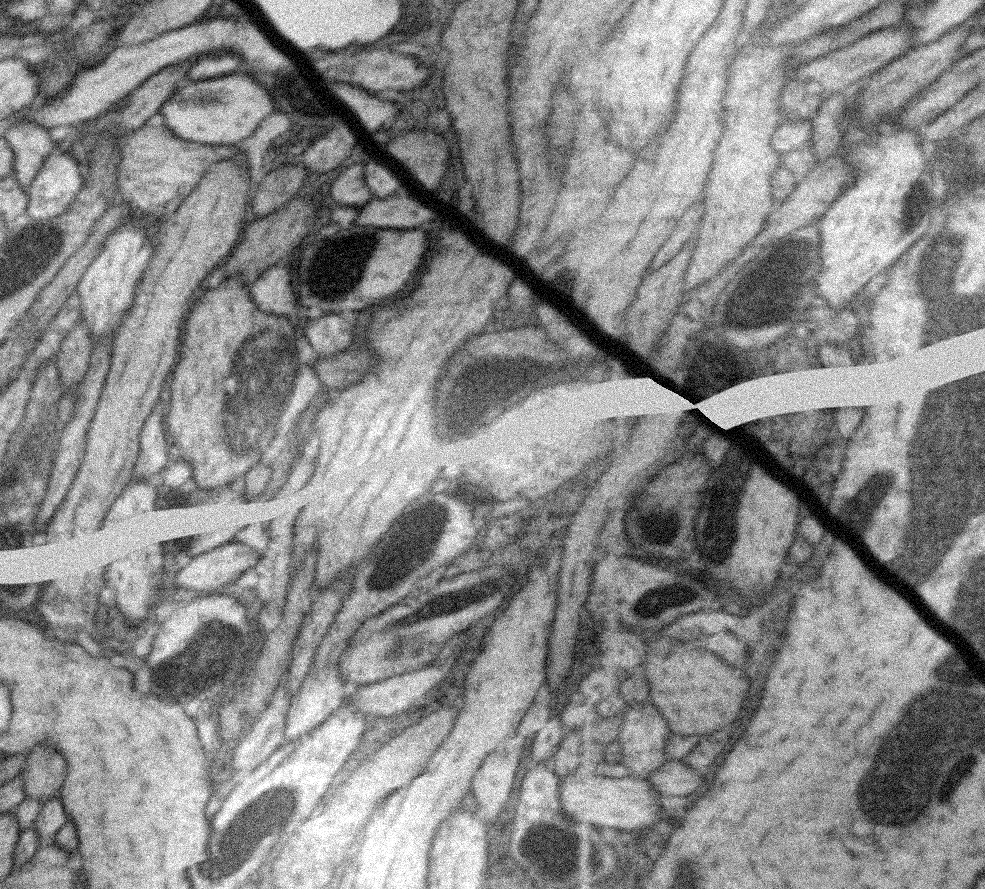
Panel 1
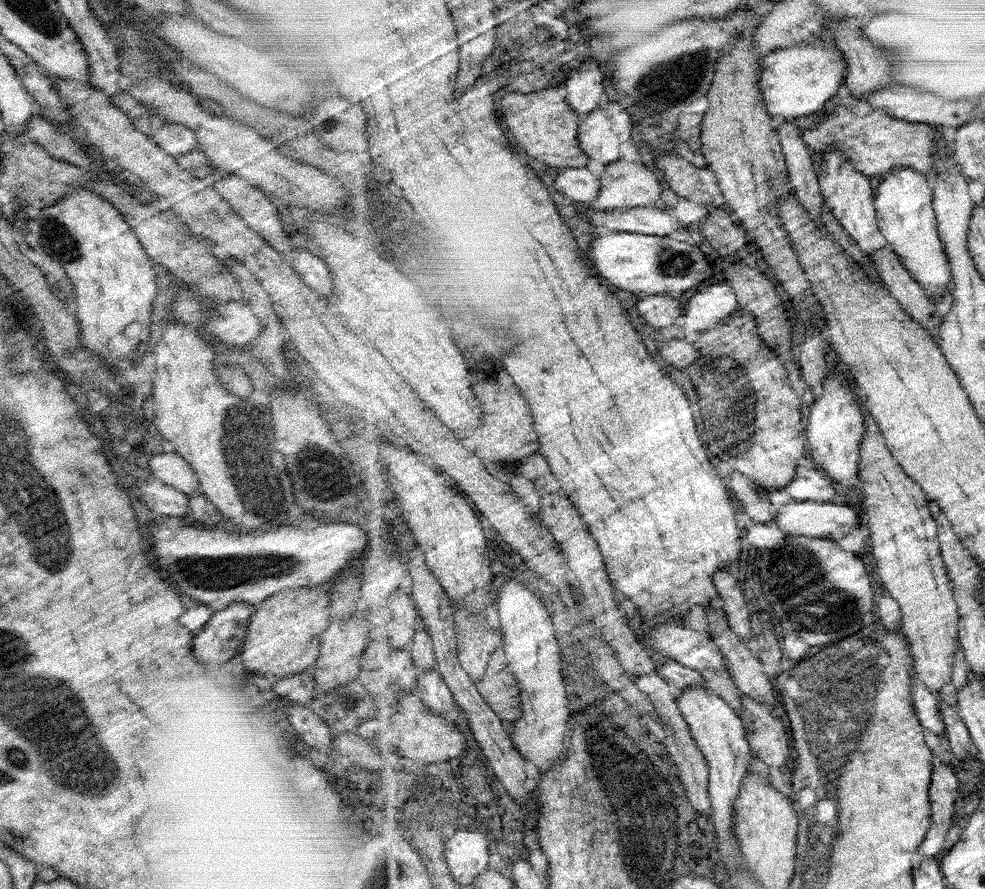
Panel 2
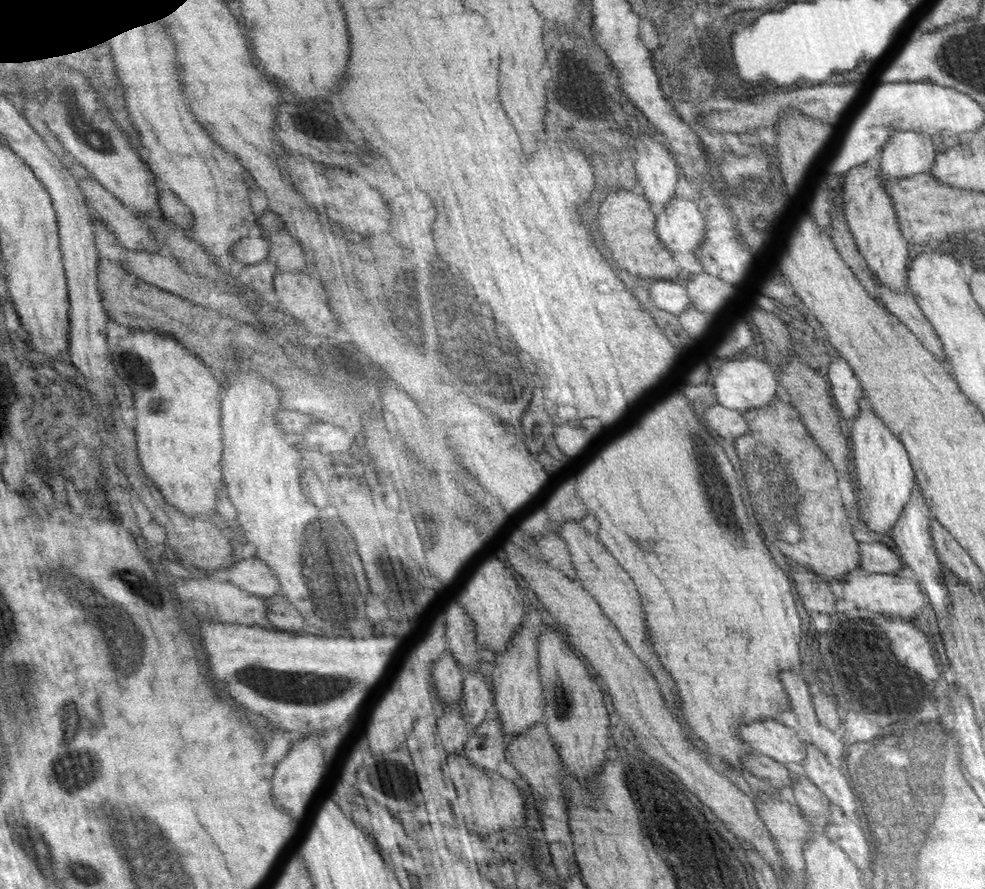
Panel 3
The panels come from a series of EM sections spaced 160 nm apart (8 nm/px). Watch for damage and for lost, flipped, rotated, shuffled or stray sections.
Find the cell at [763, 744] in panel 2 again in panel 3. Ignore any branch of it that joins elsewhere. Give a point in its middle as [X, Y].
[845, 833]

